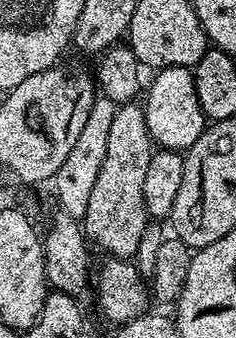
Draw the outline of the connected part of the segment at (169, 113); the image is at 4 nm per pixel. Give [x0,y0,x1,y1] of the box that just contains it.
[143,66,207,152]

